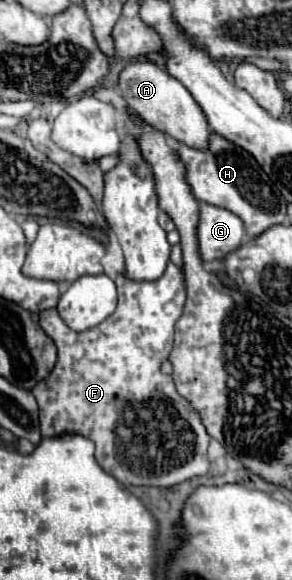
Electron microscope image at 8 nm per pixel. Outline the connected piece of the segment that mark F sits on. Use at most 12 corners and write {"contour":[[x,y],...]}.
{"contour":[[182,267],[116,279],[32,395],[40,433],[76,431],[122,485],[210,471],[210,437],[160,365]]}

